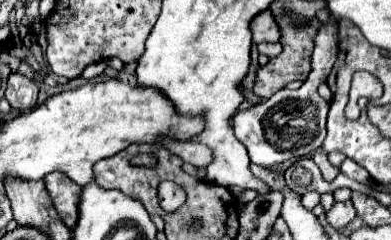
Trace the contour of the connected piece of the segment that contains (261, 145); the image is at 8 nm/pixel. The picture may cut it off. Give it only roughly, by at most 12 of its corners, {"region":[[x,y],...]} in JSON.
{"region":[[321,25],[313,69],[233,117],[251,163],[273,167],[321,147],[329,103],[317,87],[337,53]]}

